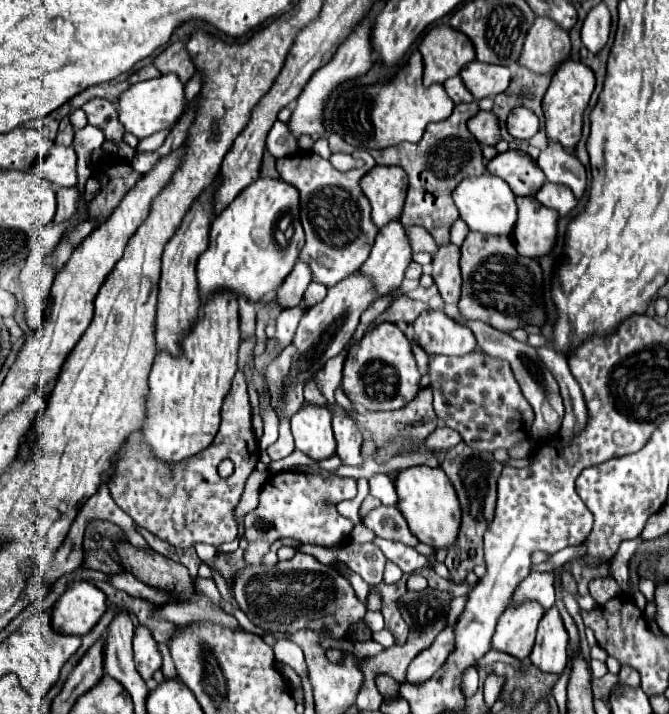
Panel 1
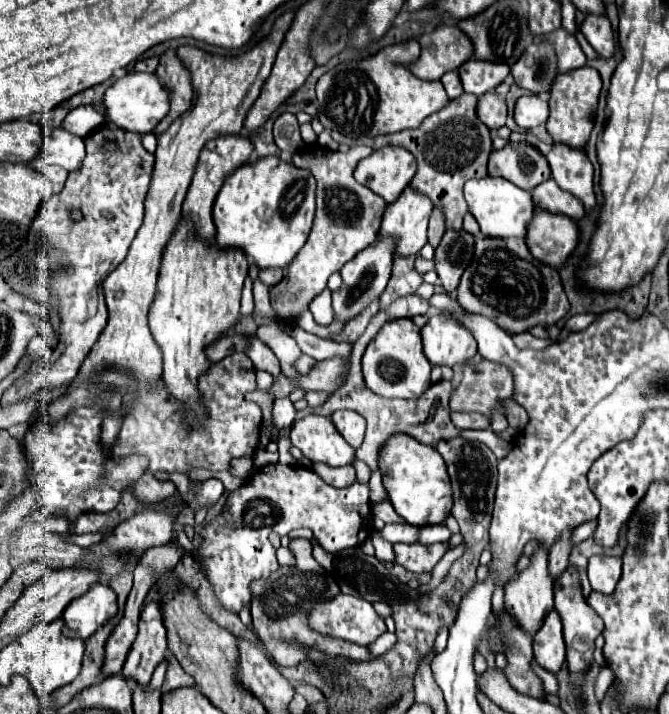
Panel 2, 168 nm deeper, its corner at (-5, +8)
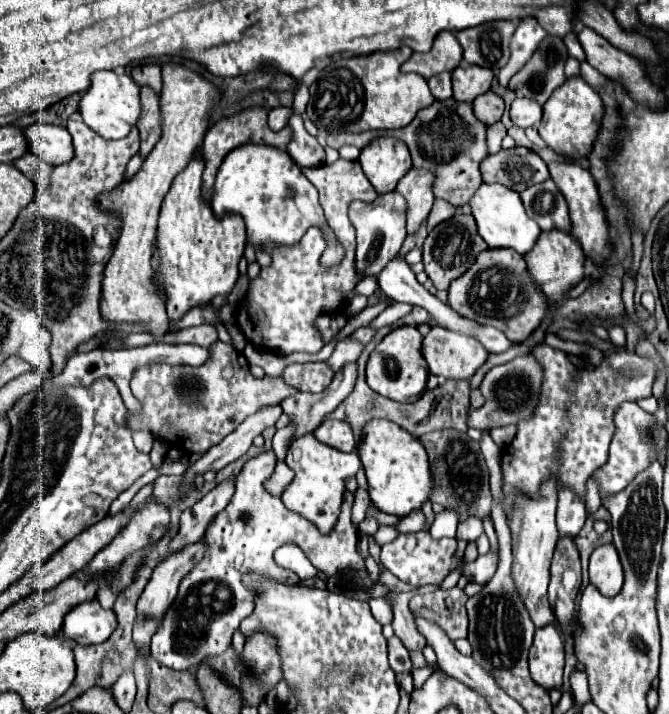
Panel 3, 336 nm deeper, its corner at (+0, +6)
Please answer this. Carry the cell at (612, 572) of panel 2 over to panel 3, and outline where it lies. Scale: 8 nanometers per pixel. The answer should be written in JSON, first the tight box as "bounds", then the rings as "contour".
{"bounds":[590,543,622,597],"contour":[[[612,543],[600,545],[590,555],[590,583],[606,597],[614,597],[622,589],[622,565]]]}

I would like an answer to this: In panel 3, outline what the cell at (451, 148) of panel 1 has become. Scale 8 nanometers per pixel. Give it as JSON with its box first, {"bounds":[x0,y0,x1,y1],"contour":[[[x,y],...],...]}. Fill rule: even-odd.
{"bounds":[328,91,504,207],"contour":[[[488,91],[488,93],[480,95],[472,105],[460,103],[456,99],[434,101],[424,111],[418,111],[416,119],[412,119],[412,123],[408,123],[408,127],[402,127],[402,129],[396,129],[396,131],[332,133],[332,135],[328,135],[328,145],[334,147],[334,149],[340,149],[342,145],[354,145],[358,149],[364,149],[364,145],[370,143],[376,137],[402,139],[410,149],[414,167],[424,167],[424,169],[430,169],[430,171],[436,173],[434,197],[446,199],[448,203],[462,207],[472,199],[472,195],[476,193],[476,187],[482,185],[482,177],[480,177],[478,167],[480,167],[482,159],[488,155],[486,125],[500,121],[502,113],[504,113],[502,97],[496,95],[494,91]],[[472,107],[474,107],[474,113],[472,113]]]}

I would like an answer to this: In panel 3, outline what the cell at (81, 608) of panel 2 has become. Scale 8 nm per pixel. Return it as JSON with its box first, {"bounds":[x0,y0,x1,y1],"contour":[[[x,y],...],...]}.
{"bounds":[62,599,116,645],"contour":[[[94,599],[90,603],[76,605],[62,625],[62,633],[80,645],[96,645],[106,641],[116,629],[116,613],[102,609]]]}

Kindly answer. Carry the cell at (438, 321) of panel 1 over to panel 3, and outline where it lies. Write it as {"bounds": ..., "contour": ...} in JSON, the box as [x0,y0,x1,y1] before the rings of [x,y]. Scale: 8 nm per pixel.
{"bounds":[422,325,488,381],"contour":[[[440,325],[424,337],[422,351],[432,375],[456,381],[470,379],[488,359],[488,351],[476,339]]]}

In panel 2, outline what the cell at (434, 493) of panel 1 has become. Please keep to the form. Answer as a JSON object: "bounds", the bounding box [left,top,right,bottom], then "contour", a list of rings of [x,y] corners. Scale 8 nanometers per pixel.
{"bounds":[379,435,453,527],"contour":[[[395,435],[385,443],[379,457],[379,467],[383,471],[383,485],[389,493],[391,505],[409,525],[423,527],[445,523],[453,507],[453,489],[445,461],[435,447],[421,445],[407,435]]]}

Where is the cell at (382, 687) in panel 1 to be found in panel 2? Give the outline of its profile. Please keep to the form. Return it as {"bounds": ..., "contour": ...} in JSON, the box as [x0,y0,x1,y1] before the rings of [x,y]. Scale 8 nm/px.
{"bounds":[251,539,375,667],"contour":[[[293,539],[291,545],[295,547],[295,559],[297,563],[293,567],[283,565],[275,573],[271,573],[269,579],[255,581],[251,585],[253,597],[251,597],[251,617],[253,617],[253,627],[257,637],[265,643],[269,655],[283,667],[297,667],[301,661],[307,657],[299,653],[293,647],[285,647],[285,641],[295,641],[303,643],[307,647],[321,649],[329,655],[345,655],[355,661],[373,661],[375,657],[369,653],[367,647],[353,645],[351,641],[341,641],[337,637],[325,637],[321,633],[313,633],[309,629],[309,613],[313,611],[315,603],[325,603],[341,593],[337,581],[329,571],[325,571],[311,555],[311,543],[307,539]]]}

